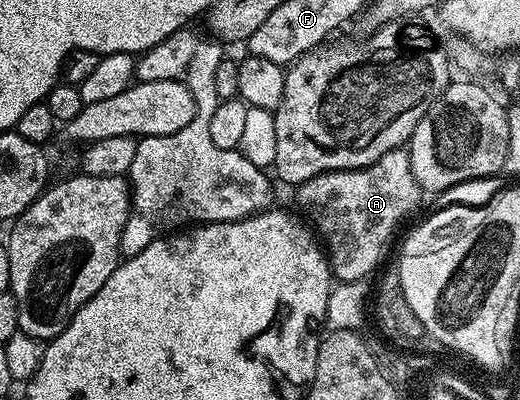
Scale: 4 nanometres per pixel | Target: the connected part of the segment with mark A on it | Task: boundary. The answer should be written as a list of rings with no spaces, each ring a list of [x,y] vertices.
[[[404,147],[383,154],[383,158],[371,162],[371,166],[366,168],[319,174],[307,182],[296,185],[295,192],[297,192],[298,206],[309,215],[308,223],[323,241],[332,275],[341,282],[372,277],[372,272],[384,262],[393,239],[395,239],[394,244],[398,239],[397,227],[420,206],[421,196],[423,197],[423,189],[419,186],[419,182],[415,182],[415,174],[411,170],[411,158]]]

